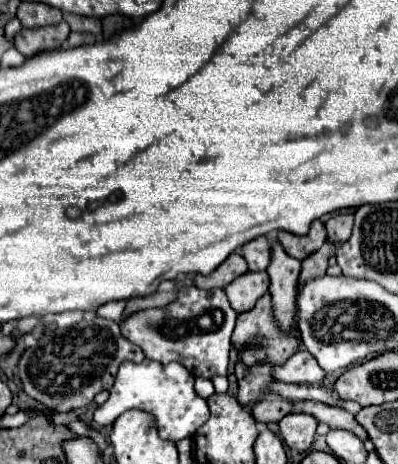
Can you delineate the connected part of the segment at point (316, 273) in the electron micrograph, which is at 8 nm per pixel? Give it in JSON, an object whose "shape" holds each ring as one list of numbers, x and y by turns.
{"shape":[[325,242,325,246,321,250,317,250,315,254,311,254,309,258,303,260,303,268,301,268,301,276,299,276,299,284,307,282,309,278,319,278,325,274,327,270,327,258,331,254,335,254,337,246,333,246,331,242]]}

